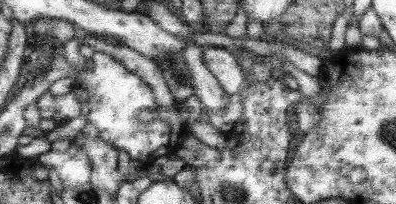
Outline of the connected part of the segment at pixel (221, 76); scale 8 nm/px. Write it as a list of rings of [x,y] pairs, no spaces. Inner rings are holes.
[[[209,46],[203,49],[203,61],[207,69],[213,73],[219,85],[230,96],[240,93],[247,84],[244,68],[230,48]]]

